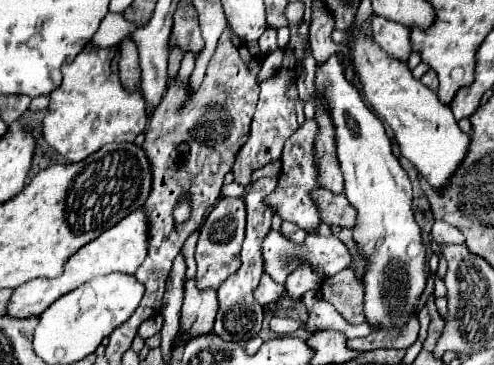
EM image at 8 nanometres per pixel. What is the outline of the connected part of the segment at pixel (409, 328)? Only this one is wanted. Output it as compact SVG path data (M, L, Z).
M412 317L410 323L404 329L384 329L384 333L370 333L366 337L356 337L348 339L346 345L348 349L408 349L410 345L416 343L418 339L418 319Z

